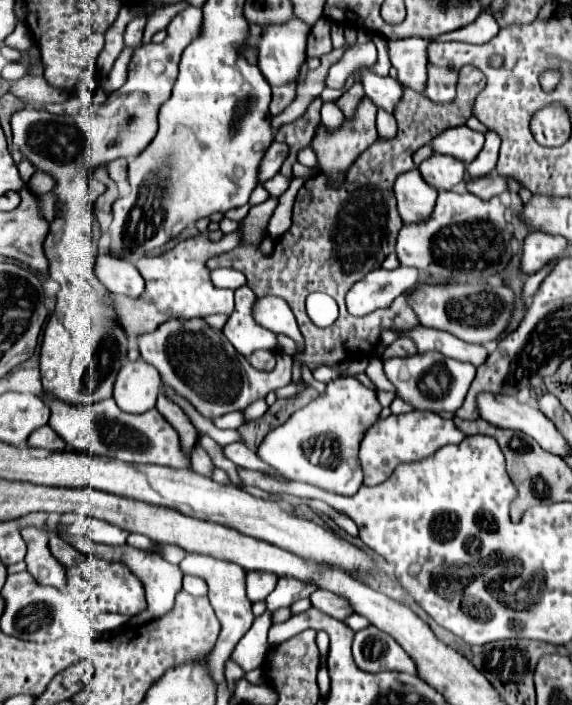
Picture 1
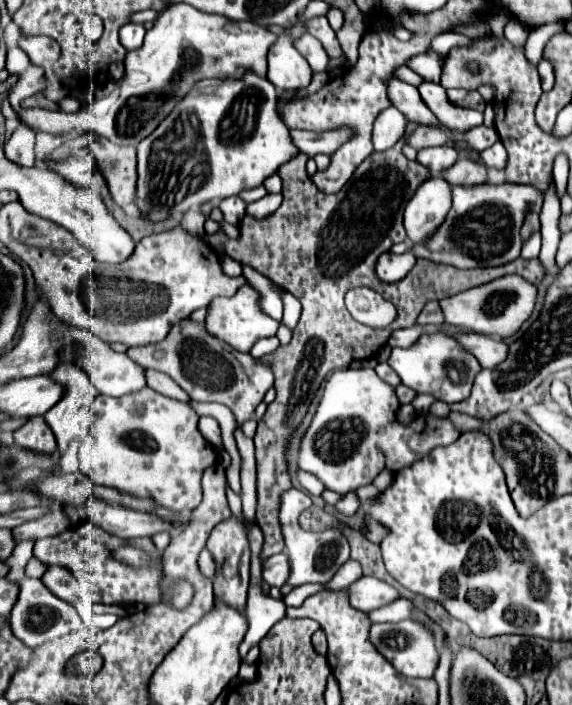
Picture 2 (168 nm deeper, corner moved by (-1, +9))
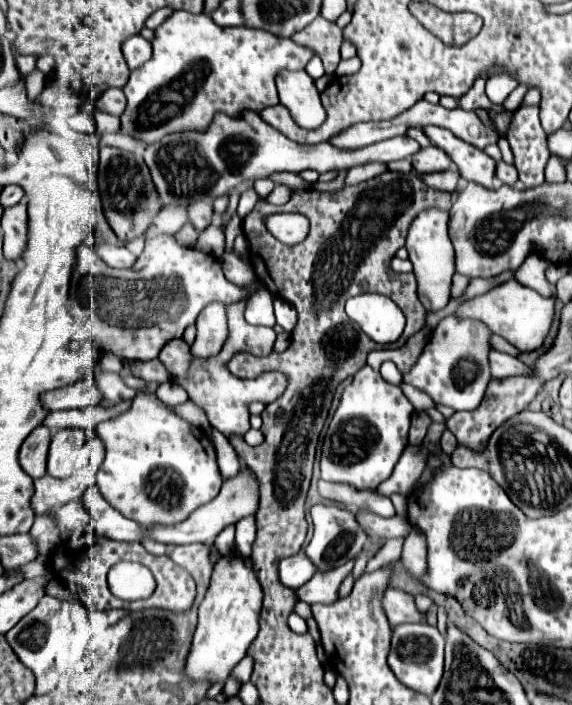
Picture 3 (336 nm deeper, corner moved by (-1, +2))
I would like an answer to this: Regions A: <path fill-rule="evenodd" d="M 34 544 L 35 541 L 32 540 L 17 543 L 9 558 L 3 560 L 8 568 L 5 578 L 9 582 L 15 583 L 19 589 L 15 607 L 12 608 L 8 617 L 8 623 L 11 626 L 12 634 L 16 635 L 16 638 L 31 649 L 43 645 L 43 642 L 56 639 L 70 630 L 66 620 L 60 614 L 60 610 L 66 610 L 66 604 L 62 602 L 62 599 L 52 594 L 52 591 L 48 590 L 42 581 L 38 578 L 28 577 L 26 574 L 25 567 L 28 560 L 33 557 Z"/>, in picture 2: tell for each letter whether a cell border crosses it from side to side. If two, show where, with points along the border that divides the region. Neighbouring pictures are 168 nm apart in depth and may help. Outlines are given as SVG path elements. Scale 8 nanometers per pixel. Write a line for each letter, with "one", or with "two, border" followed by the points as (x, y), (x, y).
A: one

